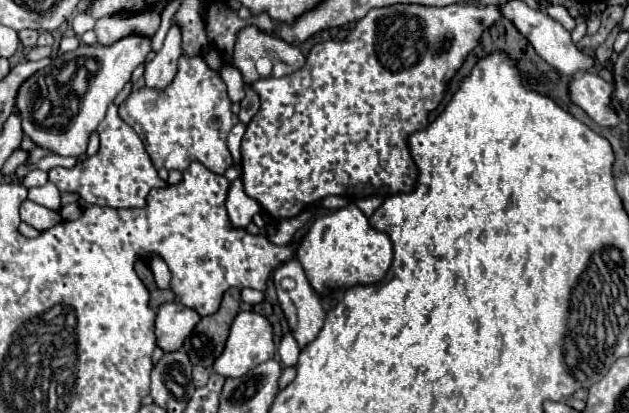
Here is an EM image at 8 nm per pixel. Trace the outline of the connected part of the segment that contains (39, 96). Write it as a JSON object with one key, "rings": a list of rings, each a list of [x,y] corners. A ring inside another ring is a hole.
{"rings":[[[131,33],[109,47],[81,43],[75,51],[53,59],[23,83],[17,95],[17,111],[23,117],[23,131],[37,145],[63,157],[81,157],[87,149],[89,133],[101,123],[107,105],[131,79],[133,69],[145,61],[151,39]]]}

